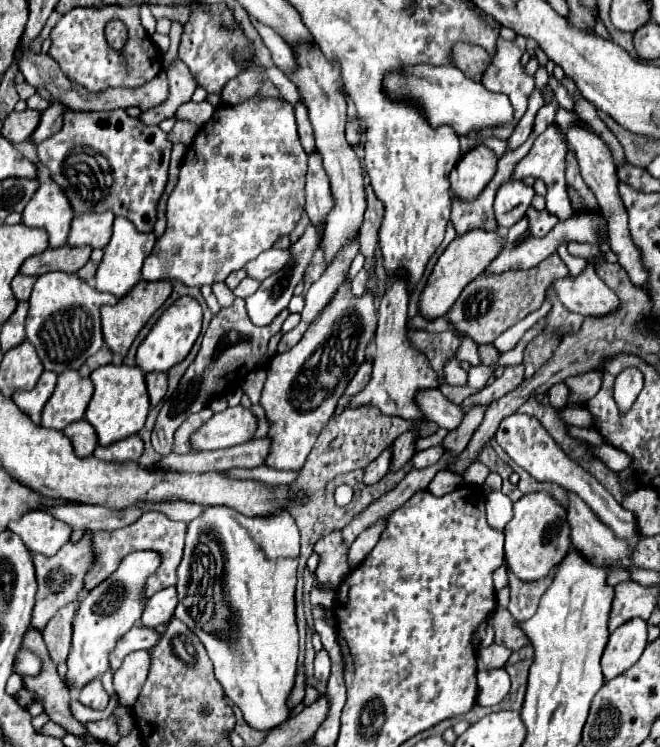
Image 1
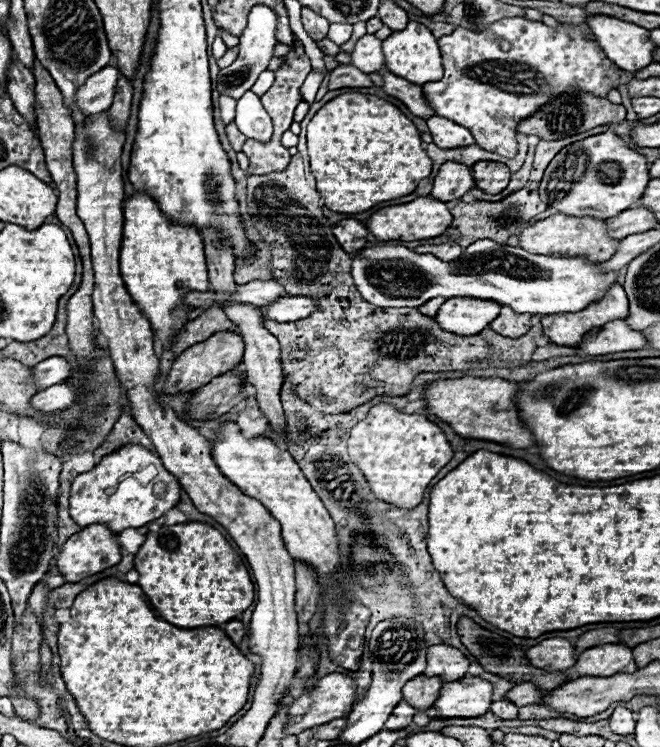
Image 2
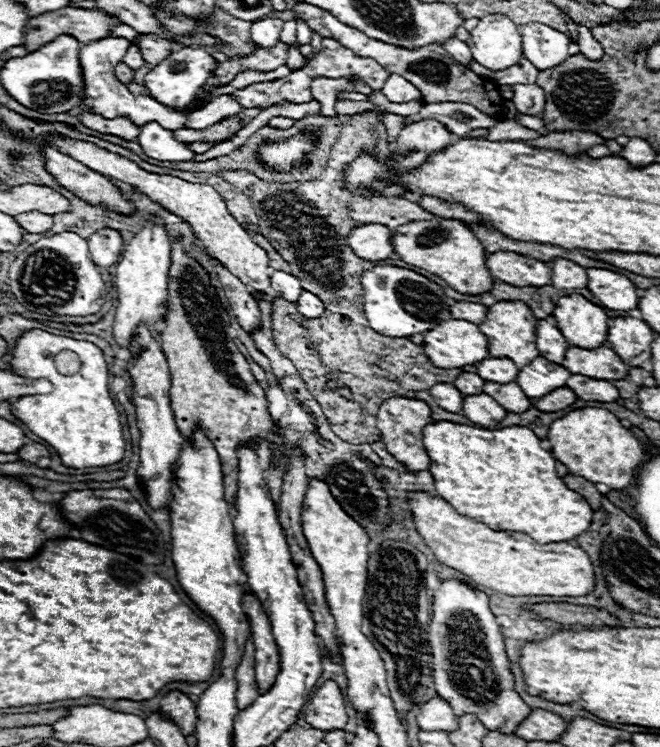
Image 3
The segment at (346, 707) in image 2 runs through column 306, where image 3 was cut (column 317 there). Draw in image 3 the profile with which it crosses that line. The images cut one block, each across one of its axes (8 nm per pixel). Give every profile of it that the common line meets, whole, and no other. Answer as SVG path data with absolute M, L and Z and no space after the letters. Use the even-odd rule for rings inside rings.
M326 680L304 706L304 720L316 730L342 730L348 714L342 692L334 680Z

